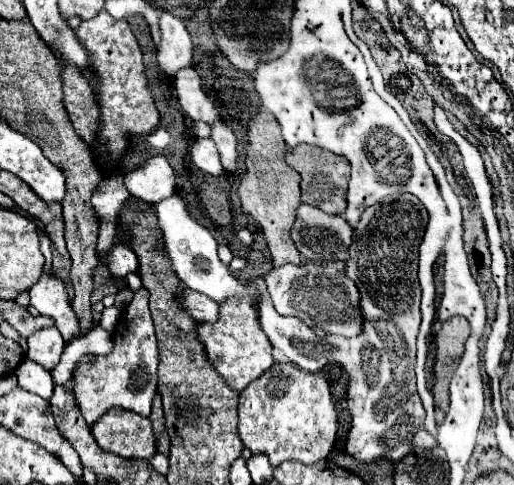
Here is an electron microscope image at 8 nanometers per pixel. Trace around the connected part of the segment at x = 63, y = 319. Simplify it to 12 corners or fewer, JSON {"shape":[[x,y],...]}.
{"shape":[[42,273],[29,291],[30,305],[51,315],[65,339],[79,335],[79,323],[65,285]]}

